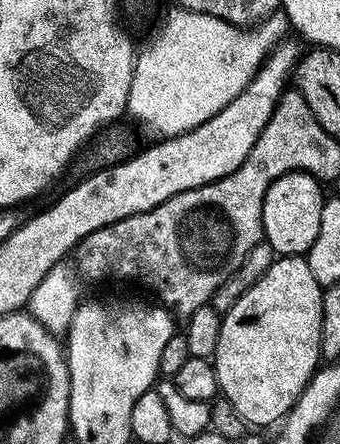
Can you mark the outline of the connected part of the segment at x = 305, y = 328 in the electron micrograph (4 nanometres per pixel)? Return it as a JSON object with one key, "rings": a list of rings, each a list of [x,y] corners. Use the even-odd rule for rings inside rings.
{"rings":[[[278,256],[268,268],[268,272],[264,272],[264,276],[260,276],[260,280],[256,280],[256,284],[252,284],[252,288],[248,288],[248,292],[244,292],[244,296],[240,296],[240,300],[236,300],[236,304],[232,304],[232,308],[222,314],[222,327],[220,328],[220,338],[216,340],[216,352],[212,359],[214,363],[214,371],[216,372],[216,380],[221,397],[227,398],[232,404],[232,408],[236,408],[236,412],[251,427],[262,428],[258,426],[270,426],[281,423],[286,415],[290,413],[291,408],[298,403],[306,385],[310,383],[310,379],[314,377],[320,366],[322,358],[322,349],[320,348],[320,320],[322,319],[322,291],[323,287],[319,286],[316,276],[312,276],[312,268],[308,268],[305,257],[302,256]]]}

